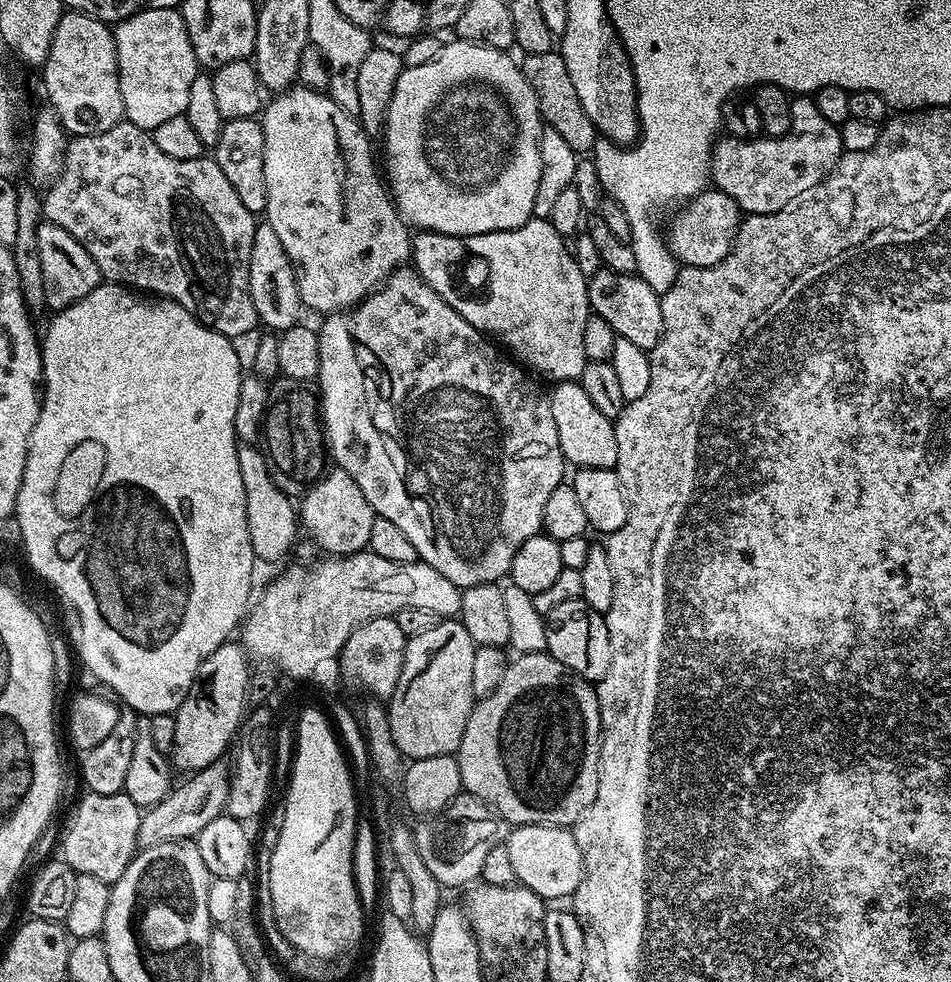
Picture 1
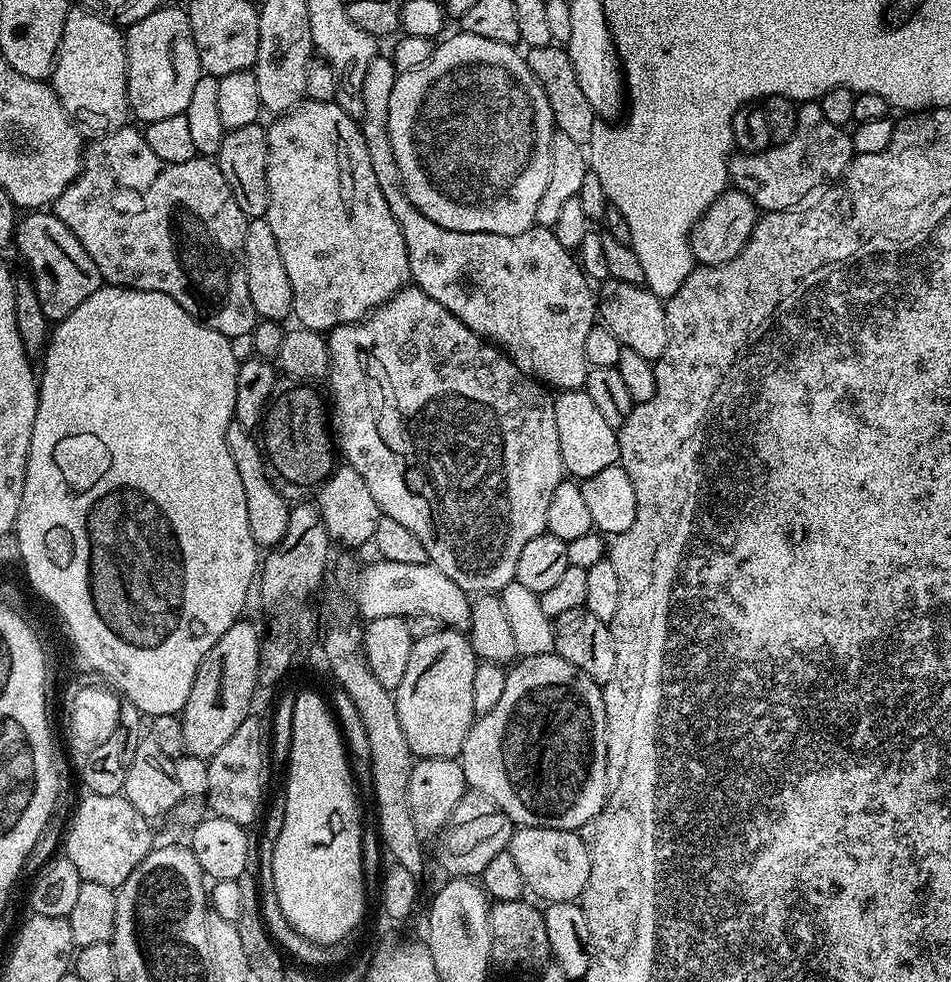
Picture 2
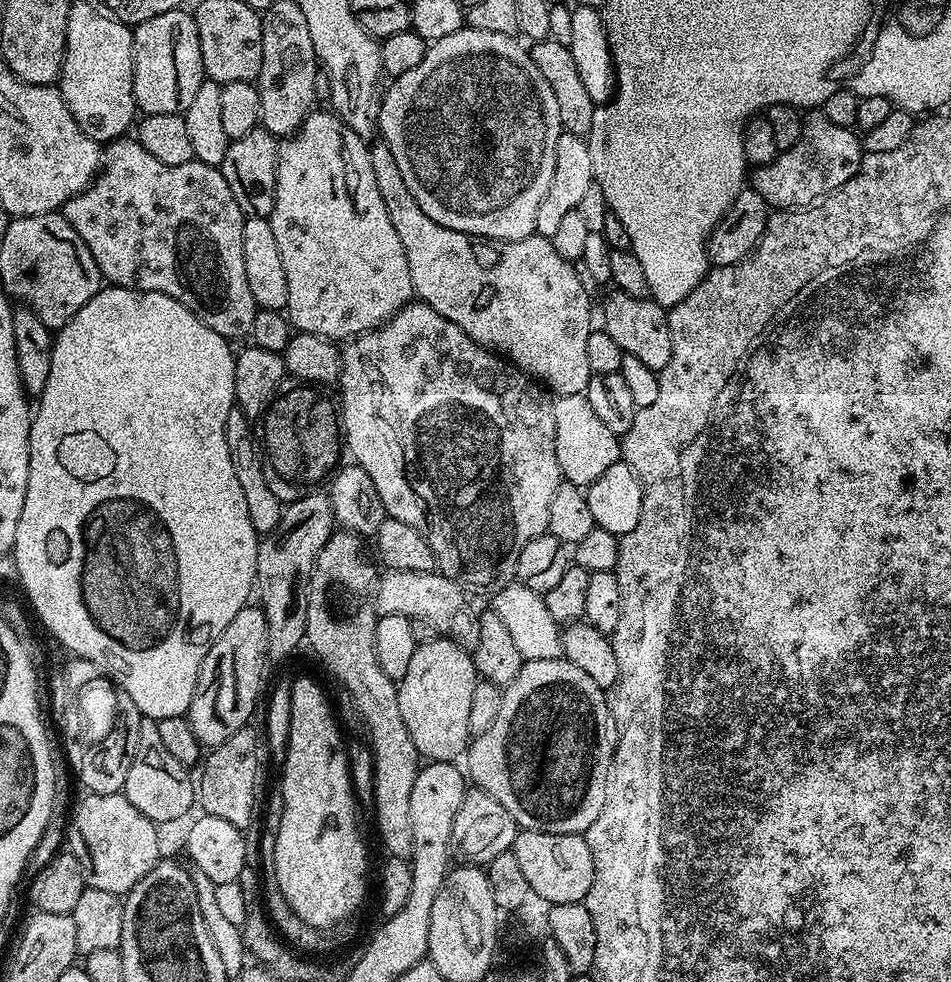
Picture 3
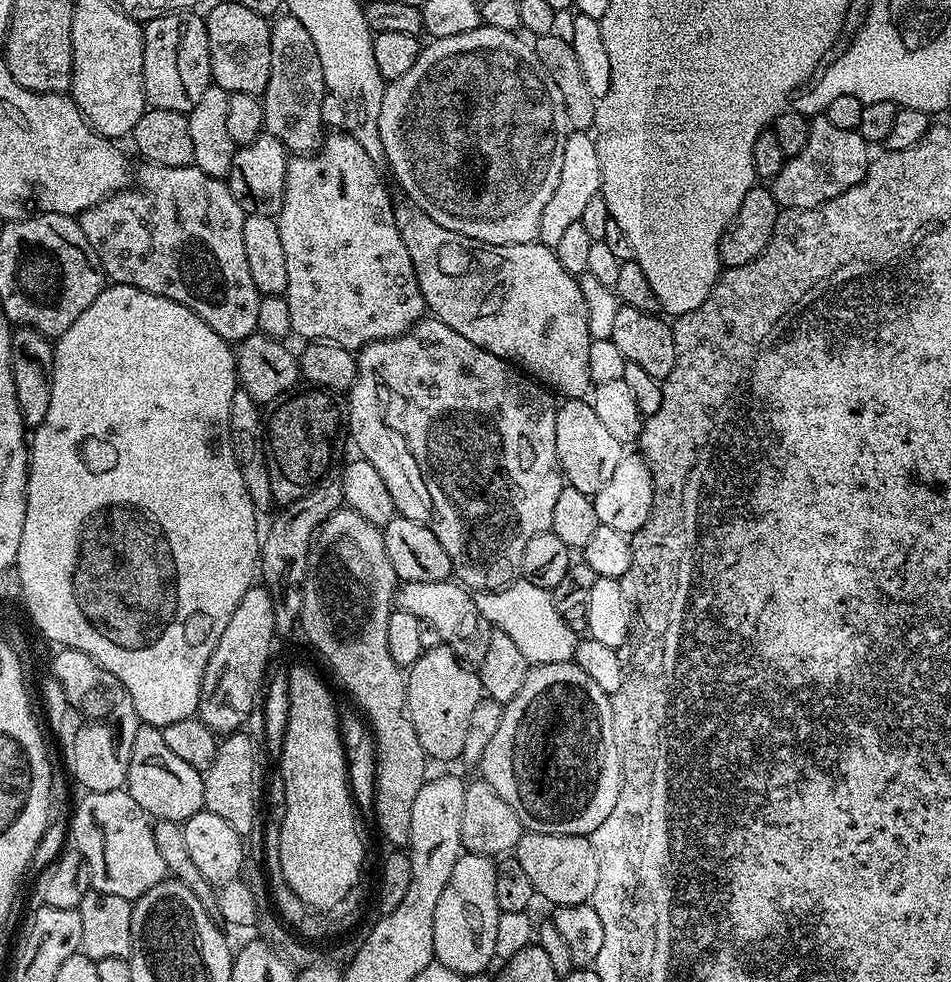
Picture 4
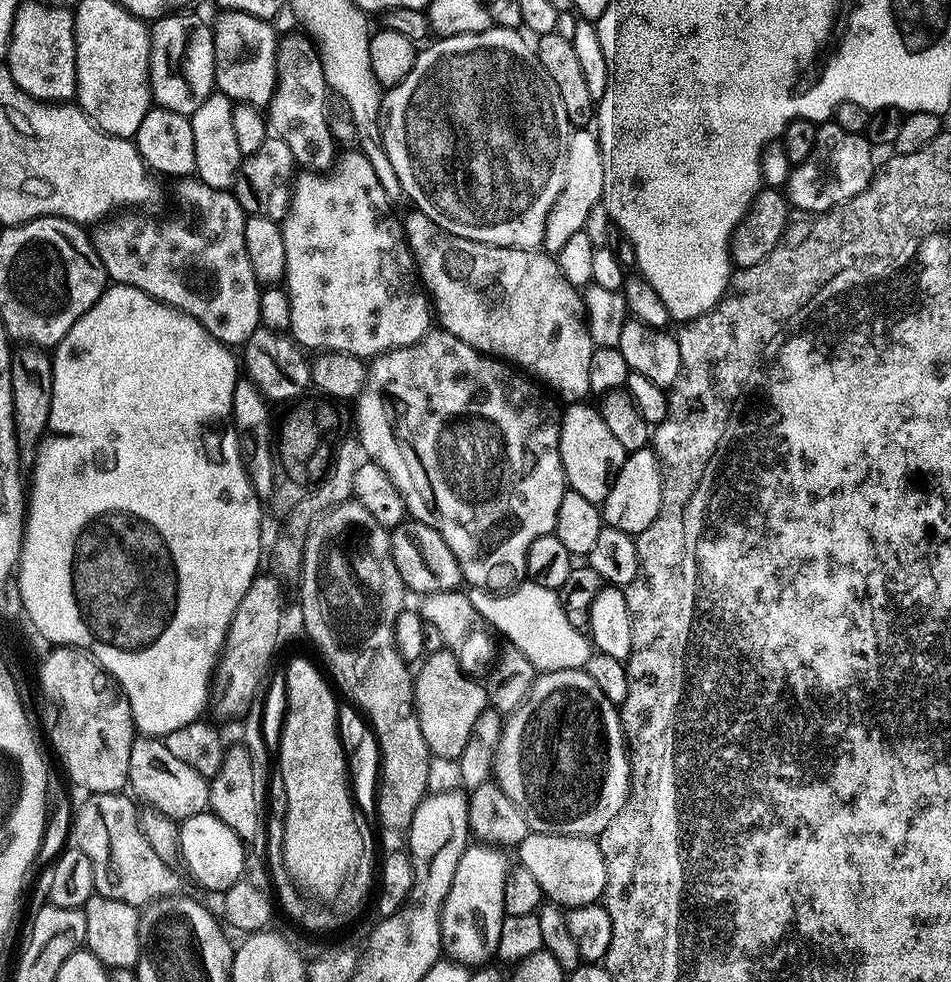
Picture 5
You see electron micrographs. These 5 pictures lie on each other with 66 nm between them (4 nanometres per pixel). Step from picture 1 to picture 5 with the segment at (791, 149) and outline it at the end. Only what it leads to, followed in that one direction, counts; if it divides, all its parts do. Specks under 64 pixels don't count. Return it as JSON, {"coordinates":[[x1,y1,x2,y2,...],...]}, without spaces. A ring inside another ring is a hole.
{"coordinates":[[824,122,818,127,818,138,816,146,812,151,812,156,801,164,795,165,792,174,786,185,786,195,788,203,793,209,804,214,814,212,829,212,831,208,837,208,840,204,845,204,850,198,862,194,872,177,876,175,878,160,872,157,874,146,869,142,867,135,850,130,842,130,835,122]]}

